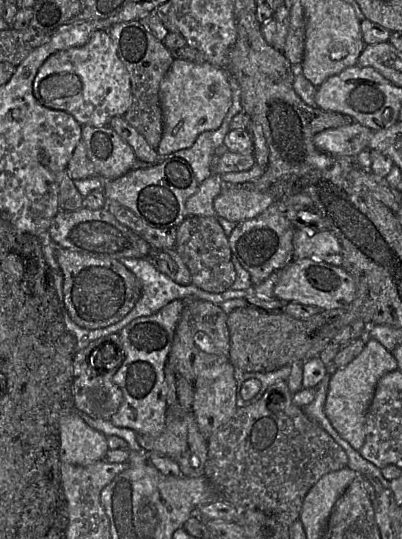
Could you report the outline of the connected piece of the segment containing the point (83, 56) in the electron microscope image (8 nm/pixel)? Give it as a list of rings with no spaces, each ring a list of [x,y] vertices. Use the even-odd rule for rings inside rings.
[[[109,30],[94,32],[89,41],[80,47],[58,51],[40,66],[34,81],[35,98],[45,107],[70,113],[82,126],[105,126],[115,116],[123,116],[132,104],[131,84],[128,71],[117,55]],[[73,73],[82,81],[82,90],[70,97],[45,99],[40,94],[41,81],[53,74]]]

